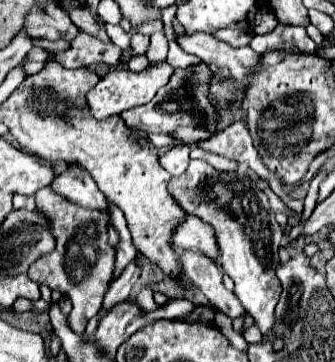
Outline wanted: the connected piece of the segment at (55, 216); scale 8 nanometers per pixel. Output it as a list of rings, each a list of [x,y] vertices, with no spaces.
[[[48,185],[34,193],[36,211],[40,211],[50,221],[50,231],[56,239],[56,247],[52,253],[42,255],[28,269],[30,279],[36,283],[46,283],[50,289],[58,289],[64,297],[68,297],[74,305],[68,315],[70,327],[74,331],[84,331],[90,317],[94,317],[102,309],[102,299],[114,279],[114,263],[116,249],[108,243],[108,215],[100,209],[80,207],[66,197],[54,193]]]

